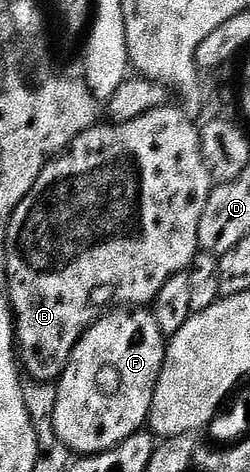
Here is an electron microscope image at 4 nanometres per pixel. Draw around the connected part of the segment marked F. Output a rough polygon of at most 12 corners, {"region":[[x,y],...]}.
{"region":[[147,308],[104,313],[57,380],[68,450],[148,425],[167,355]]}

